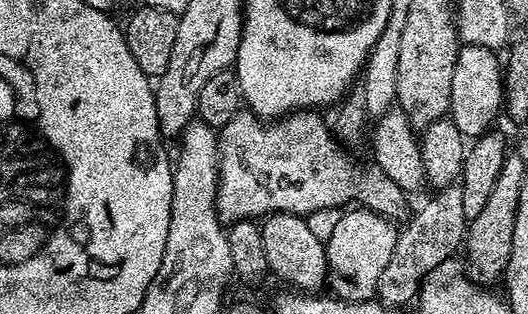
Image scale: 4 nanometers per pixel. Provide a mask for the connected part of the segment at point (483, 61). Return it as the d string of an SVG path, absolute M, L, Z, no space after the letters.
M462 44L455 59L455 75L451 75L451 99L448 116L467 139L476 139L494 128L493 120L501 113L505 100L503 61L494 50Z

